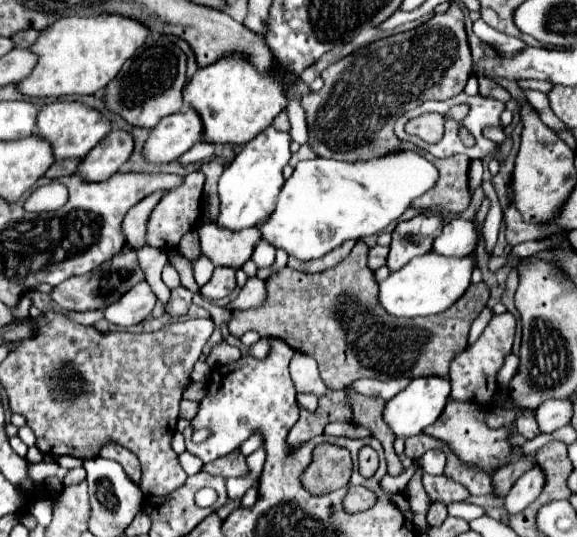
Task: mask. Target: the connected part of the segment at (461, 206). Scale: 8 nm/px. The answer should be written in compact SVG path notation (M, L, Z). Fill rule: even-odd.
M421 153L431 161L437 171L437 183L411 203L411 209L445 209L449 213L461 213L467 209L467 155L453 155L437 159L431 153Z

